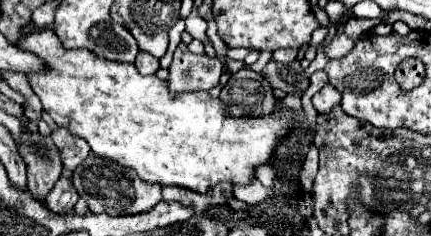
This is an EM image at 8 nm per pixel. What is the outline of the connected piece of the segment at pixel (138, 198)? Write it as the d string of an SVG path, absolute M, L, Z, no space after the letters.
M89 154L89 158L81 166L77 166L77 170L73 172L73 186L79 192L79 196L89 204L89 210L95 214L97 212L105 212L111 216L139 214L151 210L161 200L159 184L149 184L141 180L135 170L123 168L117 162L95 154Z

